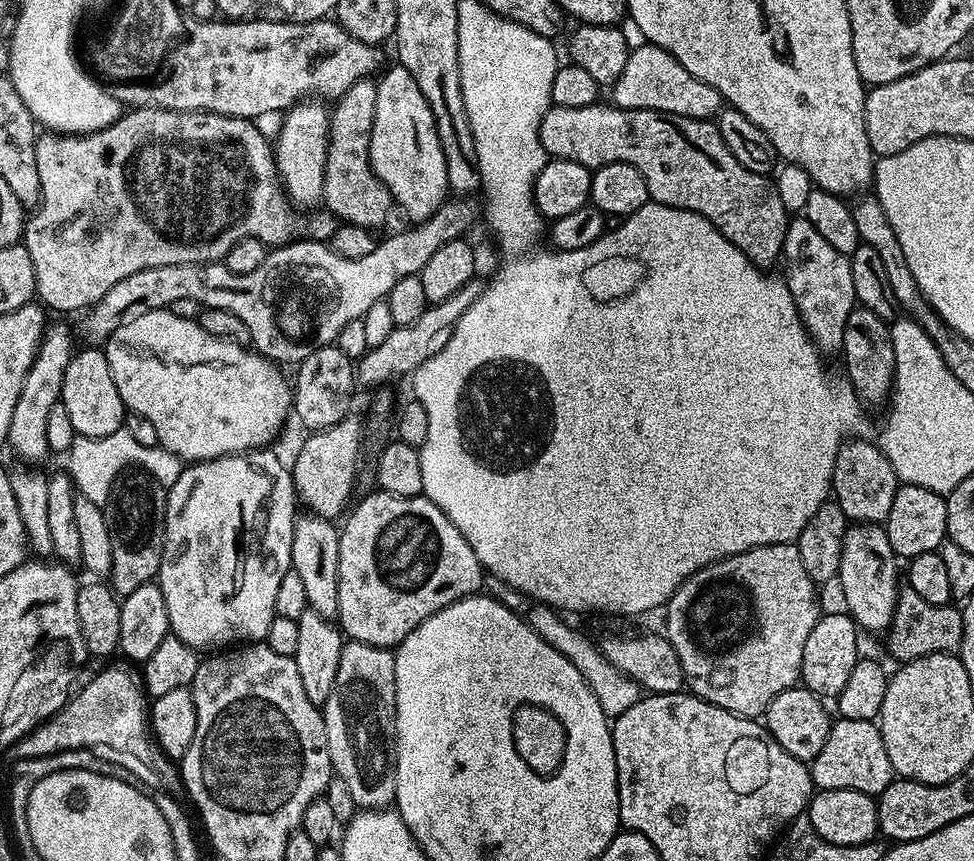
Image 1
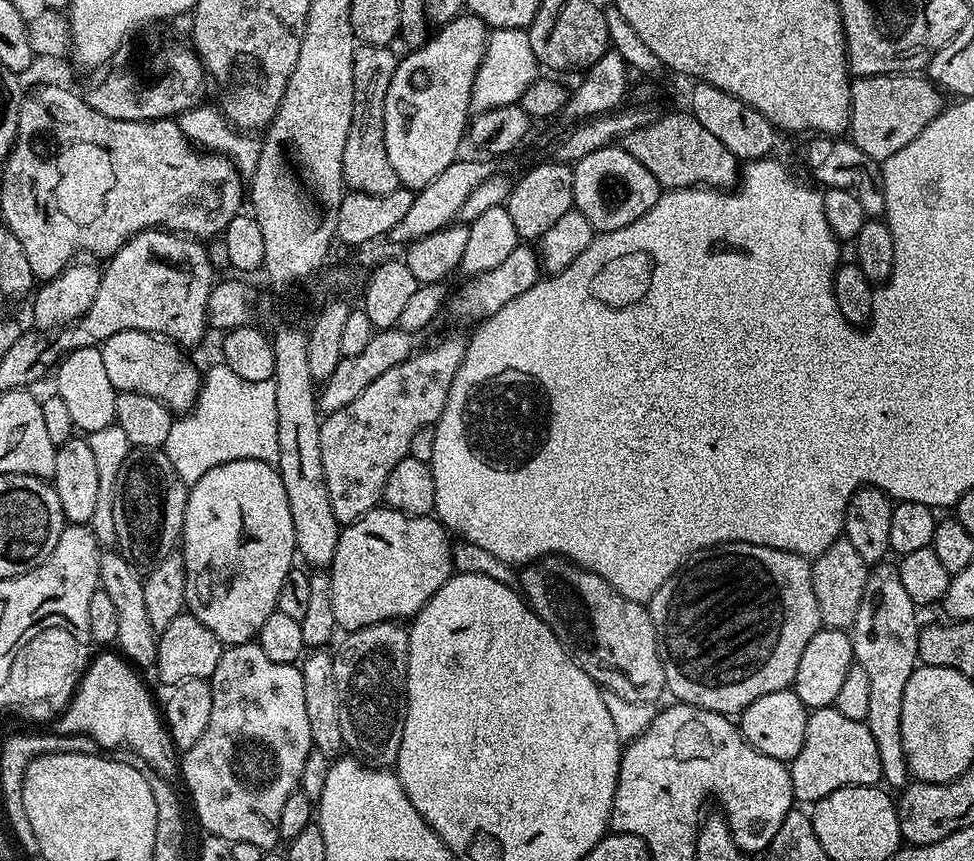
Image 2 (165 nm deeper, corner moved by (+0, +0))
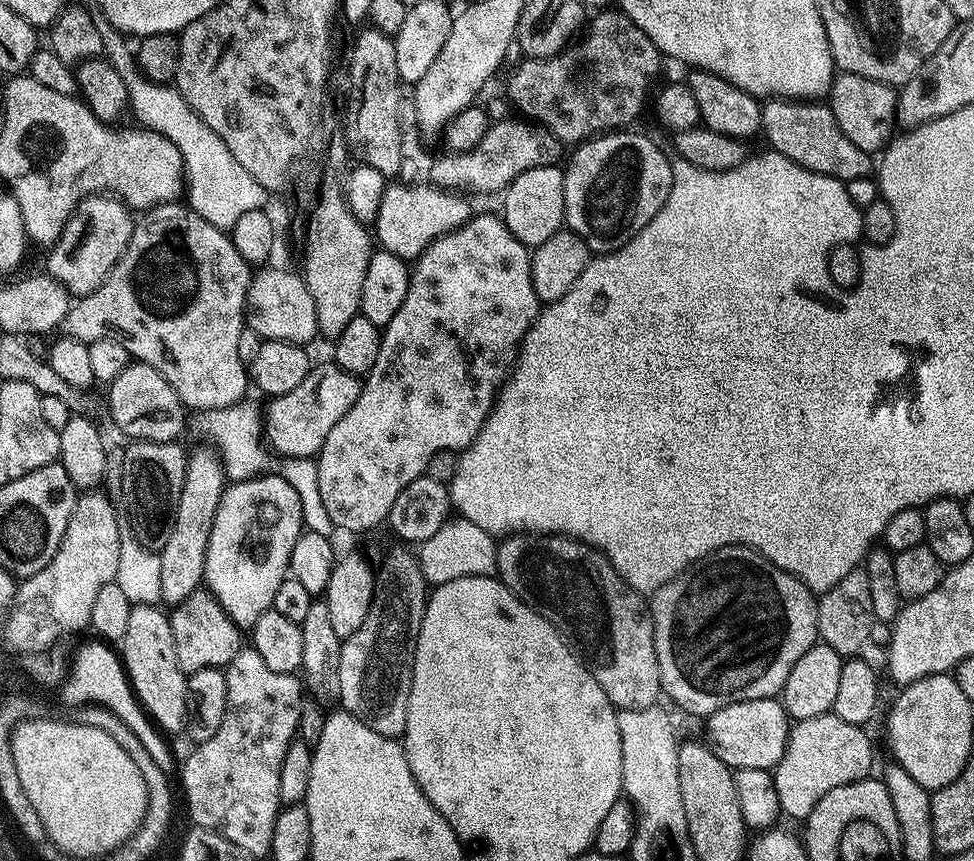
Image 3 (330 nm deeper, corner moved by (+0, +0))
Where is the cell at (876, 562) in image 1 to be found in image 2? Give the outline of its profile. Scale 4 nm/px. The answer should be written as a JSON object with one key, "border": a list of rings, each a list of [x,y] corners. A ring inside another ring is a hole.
{"border":[[[881,562],[869,571],[850,635],[852,659],[870,677],[870,710],[864,723],[874,734],[874,746],[878,746],[881,781],[889,789],[903,790],[910,783],[910,773],[902,746],[902,694],[906,694],[906,682],[910,682],[910,674],[918,667],[918,606],[902,587],[899,567],[888,563]]]}

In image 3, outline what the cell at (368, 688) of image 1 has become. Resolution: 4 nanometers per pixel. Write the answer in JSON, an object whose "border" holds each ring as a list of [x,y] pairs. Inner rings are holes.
{"border":[[[392,548],[385,554],[384,565],[374,576],[370,610],[362,626],[341,643],[338,658],[339,707],[393,738],[404,730],[404,705],[412,681],[414,618],[424,611],[426,599],[426,581],[417,553],[404,548]]]}

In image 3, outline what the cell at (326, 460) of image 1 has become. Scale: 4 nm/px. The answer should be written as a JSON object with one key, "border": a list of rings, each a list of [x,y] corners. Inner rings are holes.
{"border":[[[499,215],[475,216],[465,220],[453,232],[439,236],[421,256],[416,257],[410,268],[406,298],[402,298],[402,306],[398,306],[398,314],[394,314],[394,318],[390,318],[390,322],[382,330],[378,359],[368,375],[363,377],[358,398],[334,428],[326,434],[320,451],[314,457],[318,468],[318,487],[322,496],[322,506],[326,506],[326,511],[337,529],[345,528],[348,532],[368,532],[379,524],[383,525],[388,519],[388,511],[394,504],[394,498],[414,478],[425,475],[428,462],[436,452],[463,450],[476,439],[480,425],[484,423],[486,410],[491,409],[510,371],[510,361],[517,355],[518,345],[523,340],[524,333],[541,311],[541,300],[536,296],[534,286],[531,284],[529,245],[518,242],[518,238],[510,234],[510,230]]]}

